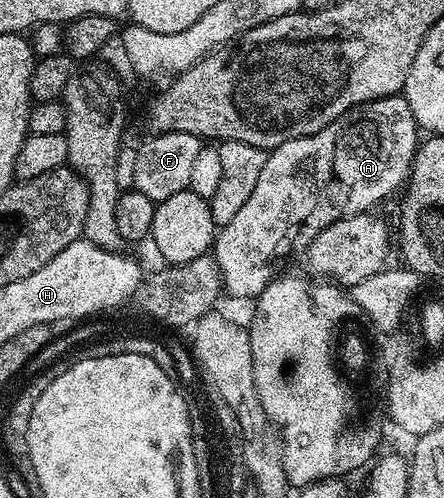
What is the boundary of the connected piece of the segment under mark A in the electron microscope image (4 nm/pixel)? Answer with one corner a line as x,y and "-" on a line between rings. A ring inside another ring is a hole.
401,94
387,95
385,99
373,99
367,103
362,103
359,107
353,107
351,111
344,112
339,119
332,121
328,125
324,125
324,129
320,129
320,133
315,135
305,135
304,137
296,137
292,141
284,141
284,145
273,148
267,154
264,161
264,169
260,172
260,177
256,181
256,189
252,189
252,197
248,197
245,205
236,213
236,217
232,217
232,221
228,221
228,225
224,225
217,232
212,248
212,258
215,265
220,269
222,274
222,286
225,294
235,295
238,299
257,300
262,290
266,288
272,278
270,272
270,262
278,255
278,246
287,239
288,242
294,243
306,231
305,238
307,240
314,239
316,233
320,233
324,229
328,229
328,225
332,225
338,219
345,219
347,215
361,215
374,209
381,199
386,199
394,190
401,188
407,182
410,173
410,164
414,162
414,153
420,146
420,128
412,109
406,104
405,98

